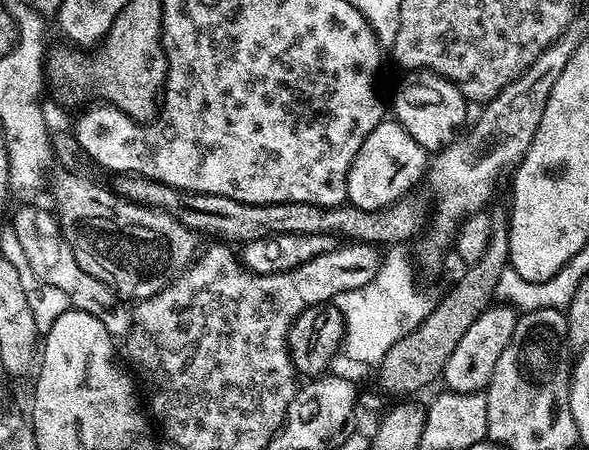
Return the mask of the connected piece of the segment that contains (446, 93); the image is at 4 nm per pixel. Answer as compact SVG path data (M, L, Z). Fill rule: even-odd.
M406 71L403 76L394 91L393 118L428 153L437 153L452 146L467 126L468 101L460 89L435 71Z

